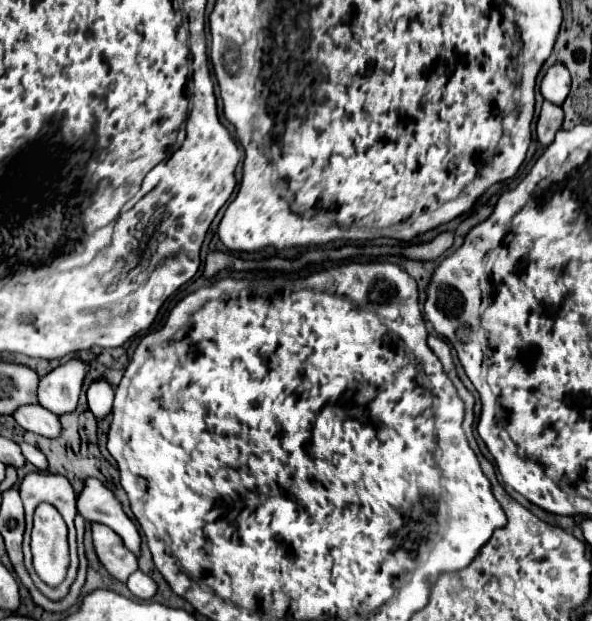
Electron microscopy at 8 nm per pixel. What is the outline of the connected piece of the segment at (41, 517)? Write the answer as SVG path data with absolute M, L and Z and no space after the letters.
M40 503L34 513L32 555L34 569L46 585L56 587L66 579L68 571L66 523L50 503Z

